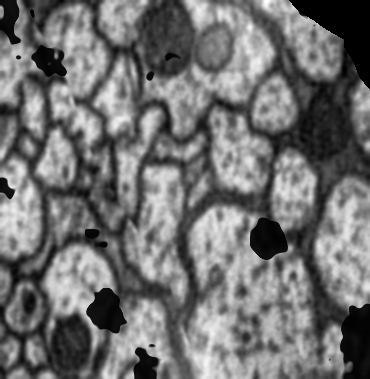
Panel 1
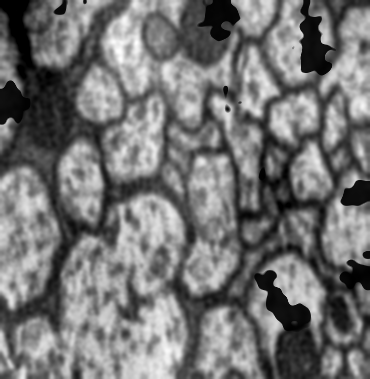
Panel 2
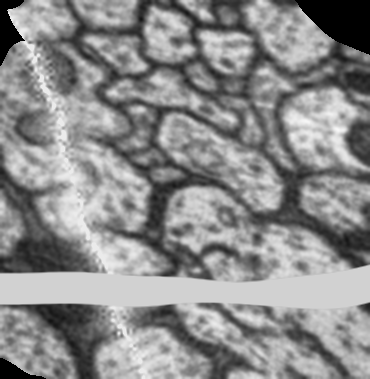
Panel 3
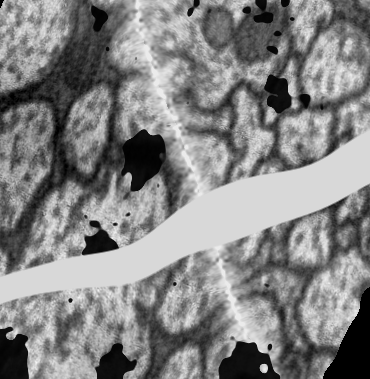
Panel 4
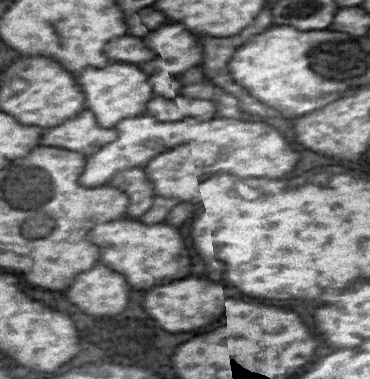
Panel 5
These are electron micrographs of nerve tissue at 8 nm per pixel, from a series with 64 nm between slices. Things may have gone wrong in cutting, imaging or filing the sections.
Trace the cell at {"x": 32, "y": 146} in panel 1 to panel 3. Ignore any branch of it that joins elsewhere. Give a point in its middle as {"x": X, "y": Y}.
{"x": 227, "y": 12}

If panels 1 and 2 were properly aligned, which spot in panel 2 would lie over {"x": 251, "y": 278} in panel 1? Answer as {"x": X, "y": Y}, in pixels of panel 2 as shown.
{"x": 122, "y": 268}

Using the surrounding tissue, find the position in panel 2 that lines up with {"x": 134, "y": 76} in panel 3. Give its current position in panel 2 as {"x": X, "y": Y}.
{"x": 242, "y": 109}

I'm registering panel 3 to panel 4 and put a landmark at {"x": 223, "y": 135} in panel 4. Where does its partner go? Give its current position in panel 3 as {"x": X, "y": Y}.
{"x": 158, "y": 114}

